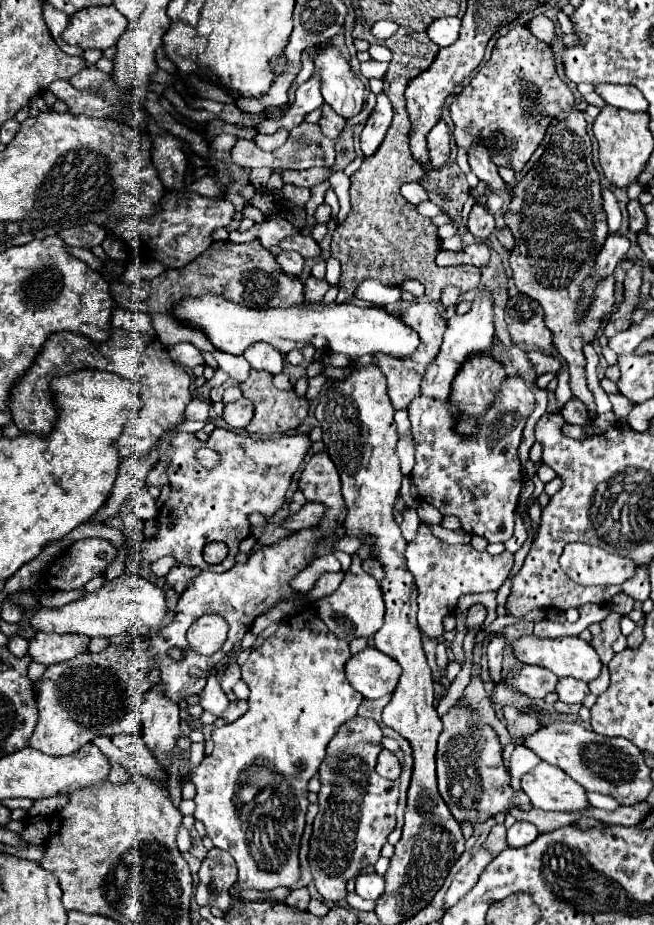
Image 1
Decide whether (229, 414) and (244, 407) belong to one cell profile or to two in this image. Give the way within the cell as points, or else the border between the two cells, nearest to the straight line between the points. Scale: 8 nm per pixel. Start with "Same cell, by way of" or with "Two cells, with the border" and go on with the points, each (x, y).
Same cell, by way of (237, 412)

